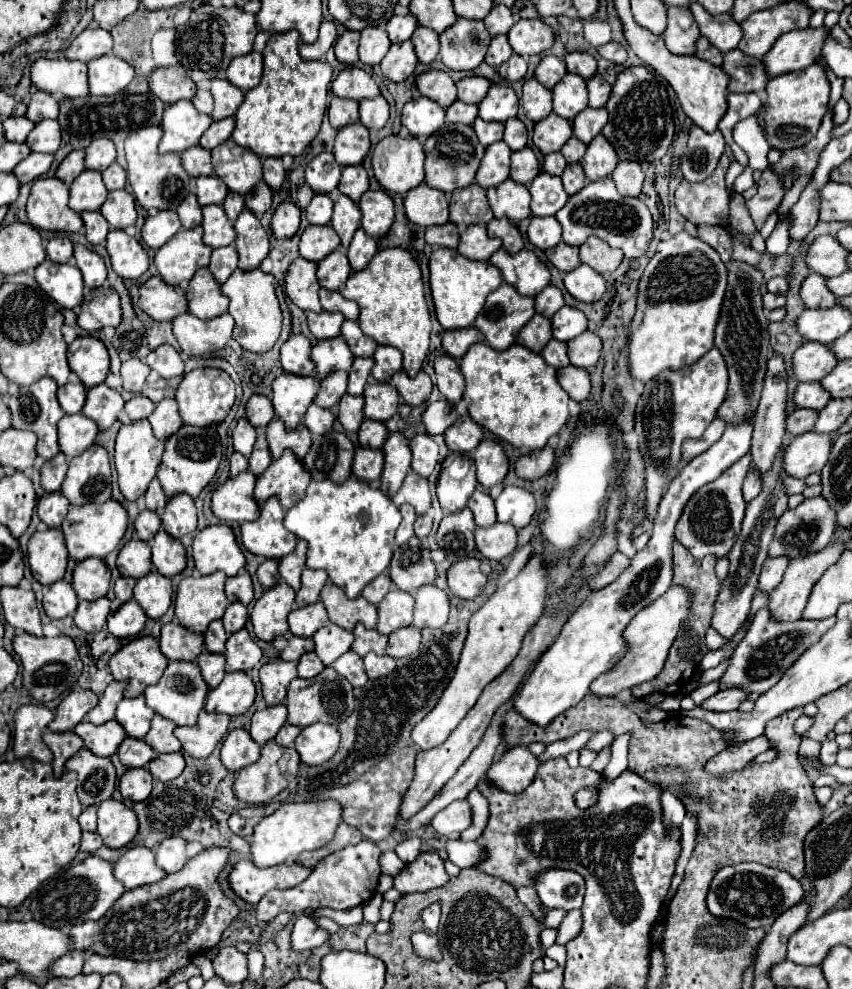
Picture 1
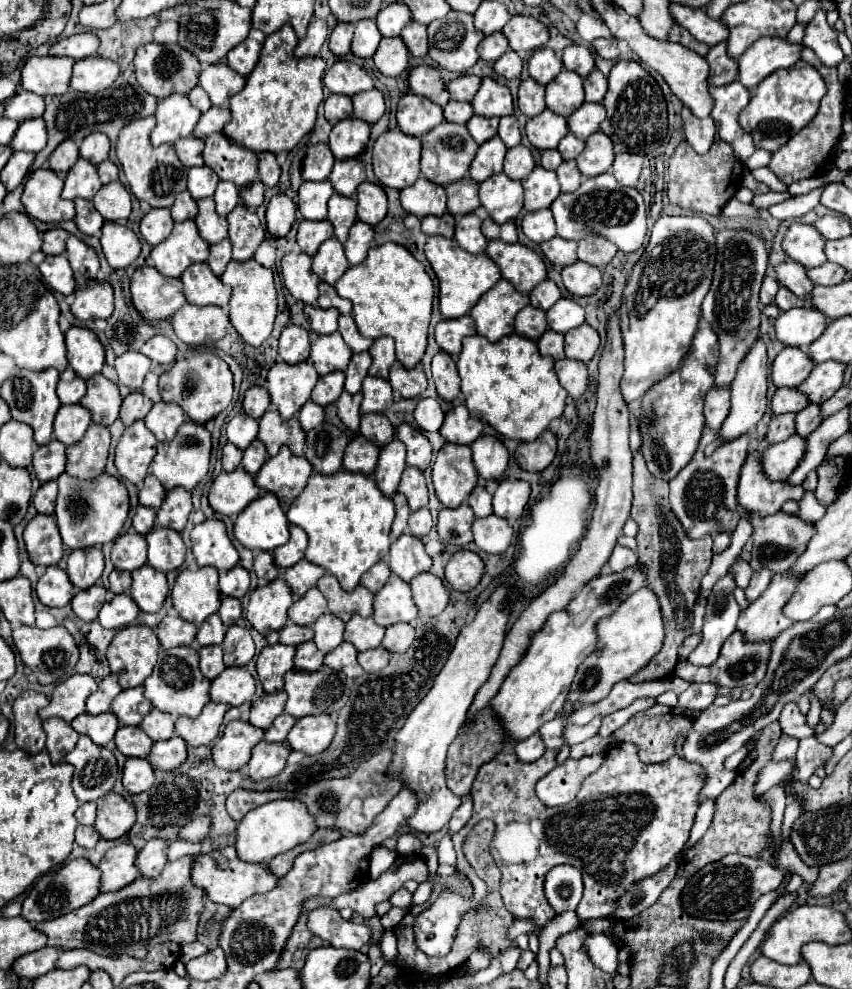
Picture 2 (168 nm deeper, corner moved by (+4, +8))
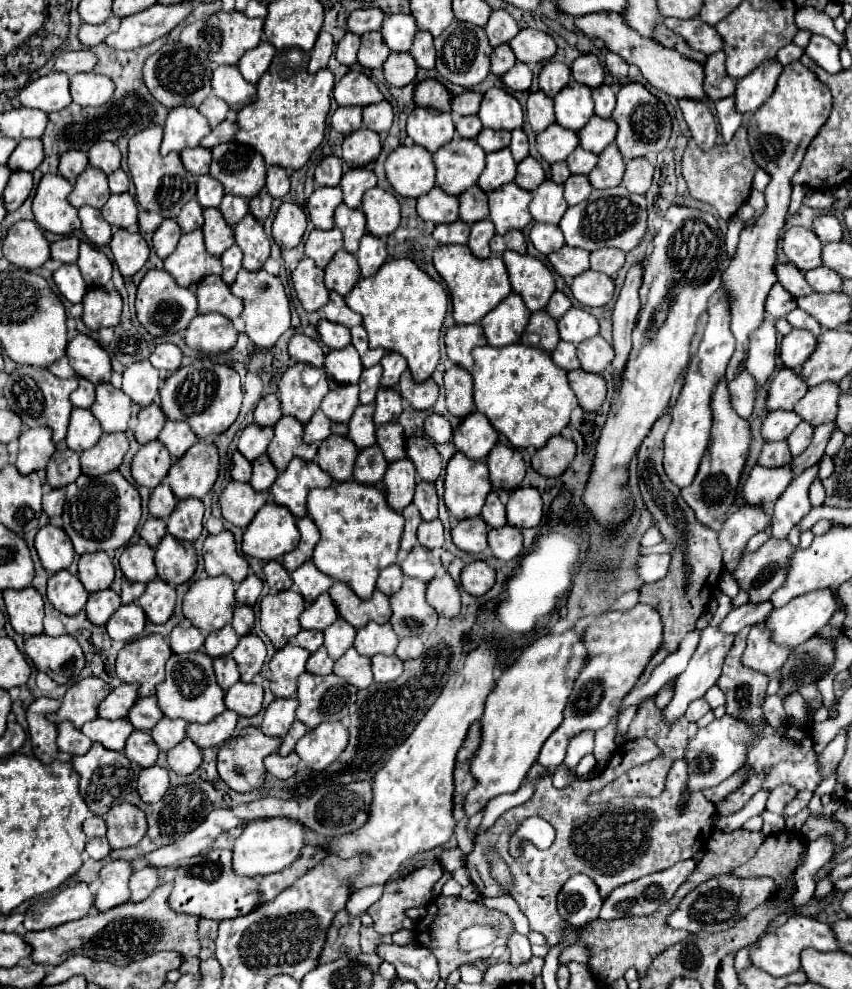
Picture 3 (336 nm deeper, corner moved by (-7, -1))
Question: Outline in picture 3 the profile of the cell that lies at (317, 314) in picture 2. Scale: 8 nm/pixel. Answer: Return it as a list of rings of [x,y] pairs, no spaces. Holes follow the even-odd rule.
[[[325,319],[319,321],[317,325],[317,331],[319,331],[319,337],[321,341],[329,347],[329,349],[343,349],[351,343],[351,337],[349,337],[349,329],[347,327],[341,327],[337,323],[329,323]]]

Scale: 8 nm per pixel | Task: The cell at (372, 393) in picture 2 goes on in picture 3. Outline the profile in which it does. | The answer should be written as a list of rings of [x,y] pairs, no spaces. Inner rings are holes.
[[[379,389],[375,405],[377,405],[375,415],[373,415],[375,425],[383,425],[383,423],[389,423],[389,421],[395,421],[403,411],[403,399],[393,389]]]

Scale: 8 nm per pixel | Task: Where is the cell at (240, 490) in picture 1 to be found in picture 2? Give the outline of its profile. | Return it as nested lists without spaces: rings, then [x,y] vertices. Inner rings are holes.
[[[236,468],[234,472],[222,472],[212,482],[208,502],[218,514],[238,516],[258,496],[260,490],[256,488],[254,478],[244,468]]]

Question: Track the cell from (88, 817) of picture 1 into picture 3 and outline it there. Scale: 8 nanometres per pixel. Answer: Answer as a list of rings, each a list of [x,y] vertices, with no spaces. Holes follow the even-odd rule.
[[[89,815],[83,823],[83,831],[87,837],[105,837],[105,819],[103,817],[97,817],[97,815]]]

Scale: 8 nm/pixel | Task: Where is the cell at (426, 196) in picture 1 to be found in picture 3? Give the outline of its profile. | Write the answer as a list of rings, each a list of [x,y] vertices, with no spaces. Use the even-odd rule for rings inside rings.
[[[433,187],[429,193],[417,199],[417,213],[423,221],[453,223],[459,219],[459,199],[447,195],[441,187]]]

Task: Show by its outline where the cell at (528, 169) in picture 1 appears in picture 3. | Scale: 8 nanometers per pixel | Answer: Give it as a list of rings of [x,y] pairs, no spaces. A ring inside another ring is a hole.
[[[525,157],[525,159],[517,165],[515,183],[521,185],[521,189],[535,191],[543,181],[545,181],[545,173],[543,173],[543,167],[541,167],[541,163],[539,163],[537,159]]]

